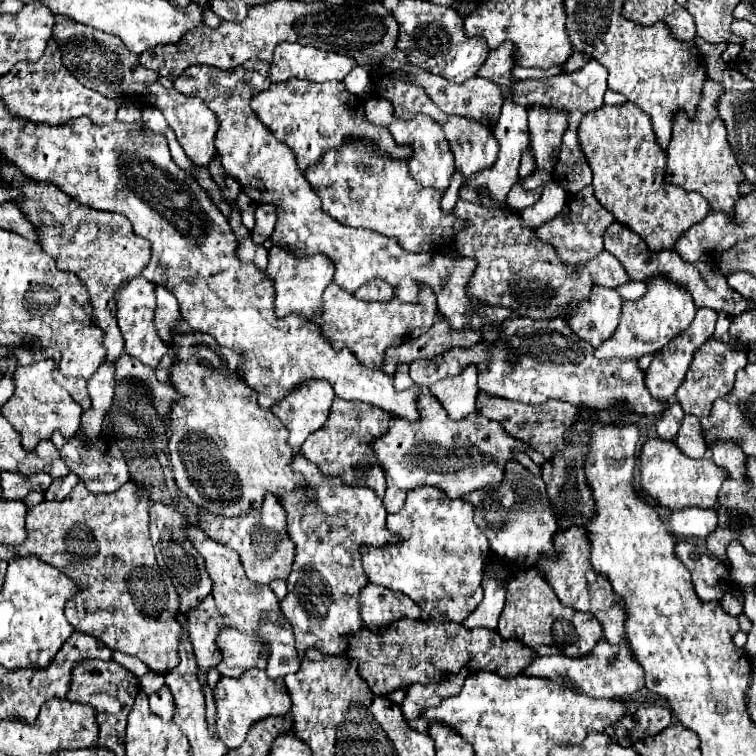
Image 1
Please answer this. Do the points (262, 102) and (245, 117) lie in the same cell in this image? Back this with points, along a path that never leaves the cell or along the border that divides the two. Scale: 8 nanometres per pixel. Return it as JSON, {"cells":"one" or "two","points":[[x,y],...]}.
{"cells":"two","points":[[273,82],[268,89],[260,91],[260,93],[256,93],[252,97],[250,107],[256,113],[257,118],[272,131],[276,139],[280,140]]}

